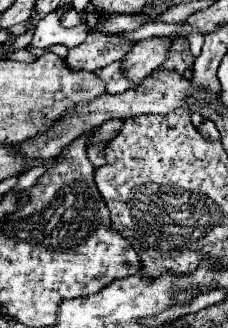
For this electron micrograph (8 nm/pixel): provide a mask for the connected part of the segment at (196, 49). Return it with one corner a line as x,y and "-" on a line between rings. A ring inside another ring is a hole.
191,32
191,34
187,36
187,40
190,45
191,53
194,57
198,57
202,52
202,47
204,44
203,35
199,34
199,32

